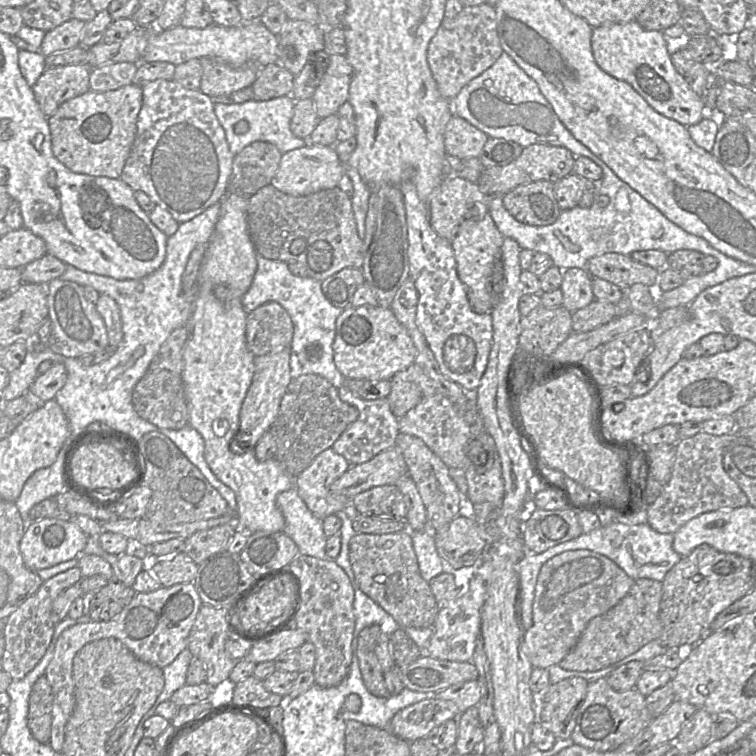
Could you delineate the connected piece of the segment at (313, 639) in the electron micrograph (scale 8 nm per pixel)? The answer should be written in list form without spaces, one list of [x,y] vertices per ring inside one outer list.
[[[299,554],[296,558],[294,558],[291,561],[289,566],[286,566],[286,567],[296,578],[297,589],[298,589],[297,610],[295,612],[294,619],[292,621],[290,629],[295,627],[303,631],[307,635],[308,641],[315,646],[316,660],[315,660],[314,667],[312,669],[314,678],[315,678],[315,684],[322,688],[330,688],[330,687],[338,686],[347,676],[349,667],[351,664],[351,659],[352,659],[351,644],[352,644],[353,632],[355,628],[355,615],[353,611],[354,591],[349,581],[349,578],[346,575],[346,573],[343,571],[343,569],[339,567],[334,560],[323,560],[323,559],[315,558],[312,556],[308,556],[308,555]]]

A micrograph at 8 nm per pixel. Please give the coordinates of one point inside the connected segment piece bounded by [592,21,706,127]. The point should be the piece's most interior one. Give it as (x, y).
(626, 51)

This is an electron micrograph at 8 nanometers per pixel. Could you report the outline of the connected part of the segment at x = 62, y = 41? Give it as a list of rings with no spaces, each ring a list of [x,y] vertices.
[[[71,18],[56,28],[47,31],[40,46],[40,52],[47,57],[80,45],[85,24],[84,21]]]

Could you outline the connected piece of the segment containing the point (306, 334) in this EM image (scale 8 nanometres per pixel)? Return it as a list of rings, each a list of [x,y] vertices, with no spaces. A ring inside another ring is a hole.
[[[257,255],[257,270],[248,291],[242,298],[244,310],[249,313],[267,302],[280,304],[293,323],[293,338],[290,345],[291,378],[316,374],[327,379],[334,387],[343,386],[345,377],[334,363],[333,342],[336,320],[344,309],[333,306],[322,292],[321,282],[310,277],[293,275],[288,264]]]

